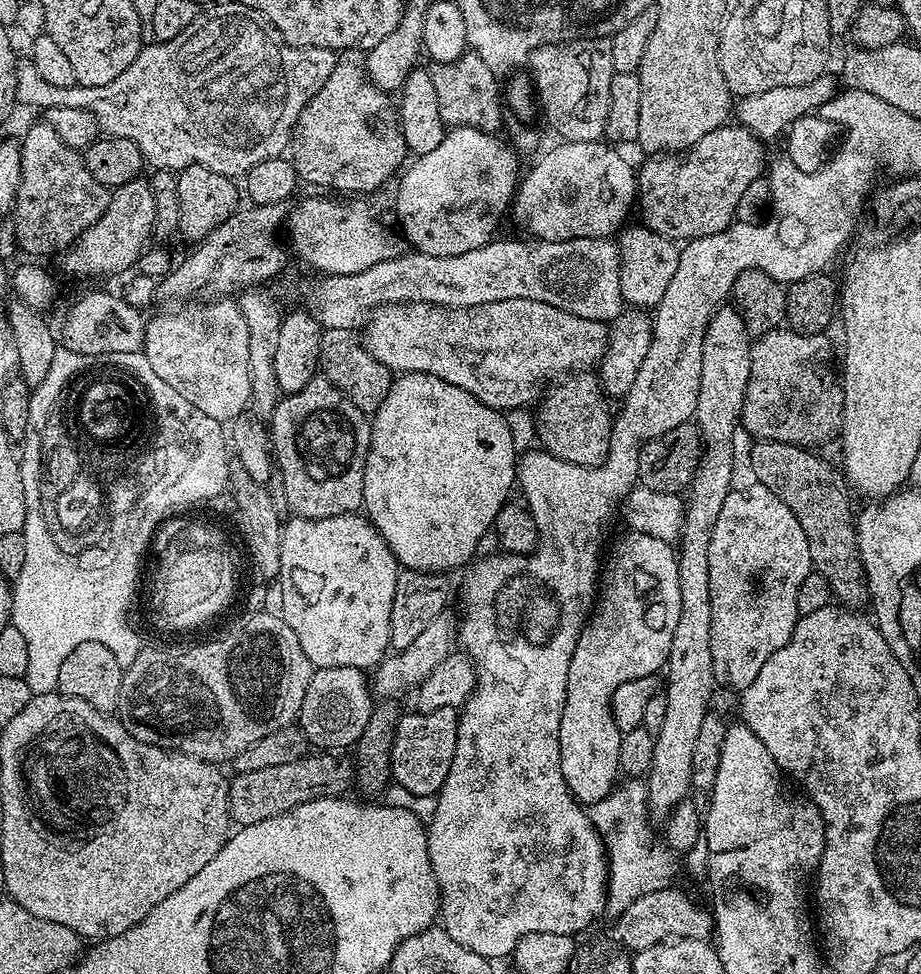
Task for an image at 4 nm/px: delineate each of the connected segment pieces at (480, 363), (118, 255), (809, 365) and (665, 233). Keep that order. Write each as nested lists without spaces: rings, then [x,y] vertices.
[[[506,298],[502,302],[486,302],[482,306],[474,306],[473,308],[443,308],[437,304],[418,302],[417,304],[385,304],[384,307],[377,308],[375,312],[371,313],[367,323],[363,325],[362,343],[364,349],[375,360],[382,362],[382,366],[386,366],[393,374],[405,372],[430,374],[442,382],[450,382],[450,386],[458,386],[462,390],[474,394],[474,398],[478,398],[478,402],[482,402],[486,406],[497,410],[507,410],[510,408],[528,408],[537,399],[538,393],[541,391],[540,383],[543,380],[552,382],[573,370],[595,369],[599,365],[600,359],[603,358],[608,345],[608,330],[609,325],[603,320],[578,318],[574,314],[566,314],[566,310],[558,310],[558,306],[546,306],[542,302],[534,302],[530,298]]]
[[[144,178],[130,180],[111,189],[102,218],[98,218],[98,222],[86,229],[63,253],[64,268],[72,276],[116,276],[119,272],[127,273],[137,267],[140,256],[149,247],[148,239],[153,239],[155,230],[151,183]]]
[[[787,326],[770,330],[759,337],[752,346],[750,362],[750,382],[744,395],[744,409],[740,412],[740,424],[756,436],[757,441],[773,440],[787,444],[799,444],[801,448],[815,449],[815,444],[824,444],[827,440],[835,441],[844,427],[844,390],[841,381],[827,368],[820,364],[816,368],[816,359],[824,360],[828,356],[827,335],[807,336],[798,334]]]
[[[729,122],[723,128],[715,128],[710,130],[710,134],[706,134],[694,145],[693,148],[687,149],[680,154],[652,154],[647,157],[648,161],[644,165],[639,165],[638,175],[636,178],[636,194],[638,197],[638,212],[640,208],[640,216],[643,227],[654,230],[654,234],[662,234],[662,238],[673,242],[687,242],[689,240],[697,240],[706,234],[718,234],[722,230],[726,230],[736,220],[736,211],[738,210],[738,202],[742,199],[746,186],[750,186],[750,182],[761,179],[766,172],[766,160],[764,164],[764,146],[765,141],[756,136],[748,128],[743,128],[736,122]]]

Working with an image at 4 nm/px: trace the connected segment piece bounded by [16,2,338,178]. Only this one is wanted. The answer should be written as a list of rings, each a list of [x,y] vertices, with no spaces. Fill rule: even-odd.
[[[232,2],[232,4],[222,5],[221,8],[210,9],[208,12],[208,25],[205,28],[200,27],[187,28],[182,34],[178,34],[178,38],[145,43],[141,47],[138,58],[134,58],[134,62],[130,62],[130,66],[126,66],[126,70],[122,70],[122,74],[118,74],[118,78],[114,78],[114,82],[106,82],[106,86],[83,88],[78,83],[69,88],[66,86],[50,86],[50,82],[46,82],[46,78],[42,78],[42,74],[38,74],[35,65],[31,62],[21,63],[16,69],[17,101],[21,105],[29,104],[30,107],[41,108],[41,110],[57,108],[58,106],[74,106],[78,110],[91,112],[97,125],[107,135],[128,138],[134,142],[134,145],[138,146],[138,150],[141,151],[143,159],[149,165],[152,163],[151,167],[153,169],[171,168],[179,170],[191,164],[201,164],[223,176],[243,177],[245,173],[248,173],[252,167],[260,162],[283,157],[289,151],[292,143],[292,128],[298,122],[298,114],[302,114],[302,110],[308,105],[310,98],[314,98],[314,94],[318,94],[318,90],[322,90],[322,86],[334,70],[338,56],[331,48],[291,48],[286,42],[286,38],[282,38],[280,31],[263,14],[258,10],[250,10],[250,6],[242,6],[239,2]]]

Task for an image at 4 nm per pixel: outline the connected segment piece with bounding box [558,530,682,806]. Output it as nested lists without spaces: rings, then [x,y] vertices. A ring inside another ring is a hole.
[[[631,530],[625,533],[603,561],[602,575],[598,580],[598,599],[588,623],[580,631],[574,658],[570,658],[566,702],[562,706],[562,722],[558,730],[562,778],[566,778],[566,786],[584,806],[594,805],[610,795],[621,775],[618,746],[622,733],[612,717],[614,690],[618,690],[622,682],[655,676],[667,665],[670,642],[674,642],[674,626],[678,626],[682,606],[682,594],[678,594],[677,549],[669,541],[652,538],[650,534]]]

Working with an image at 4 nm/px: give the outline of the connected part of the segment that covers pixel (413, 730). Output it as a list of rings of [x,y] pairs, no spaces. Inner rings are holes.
[[[454,708],[409,711],[401,715],[392,747],[392,780],[398,786],[410,790],[410,794],[435,796],[450,774],[450,762],[454,762],[454,746],[458,742],[458,712]]]

